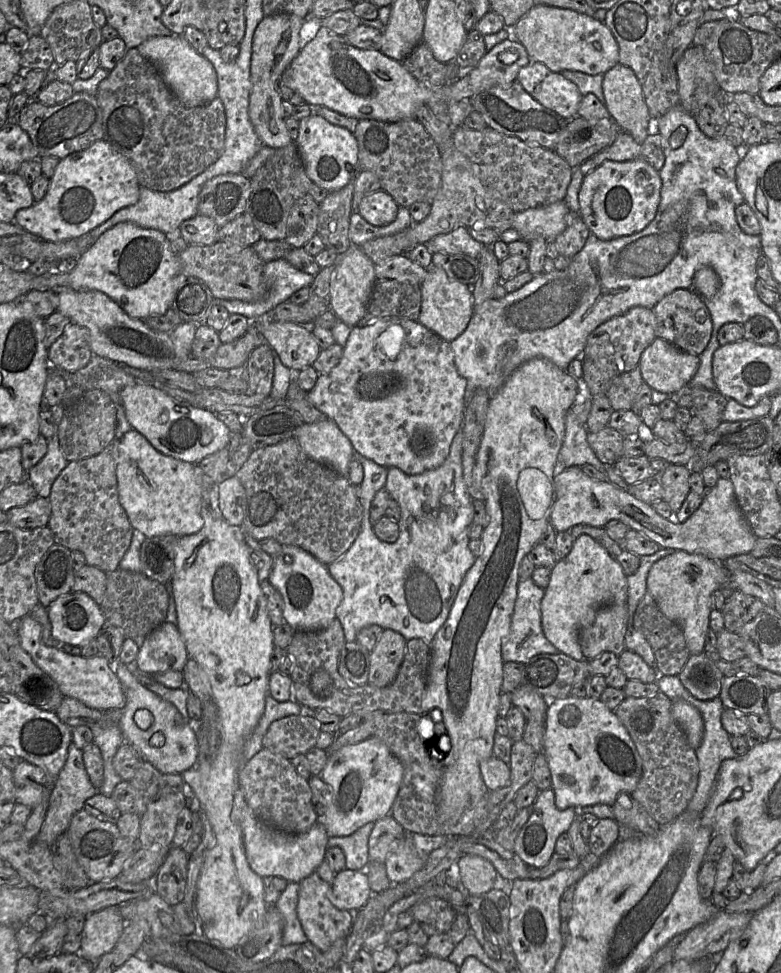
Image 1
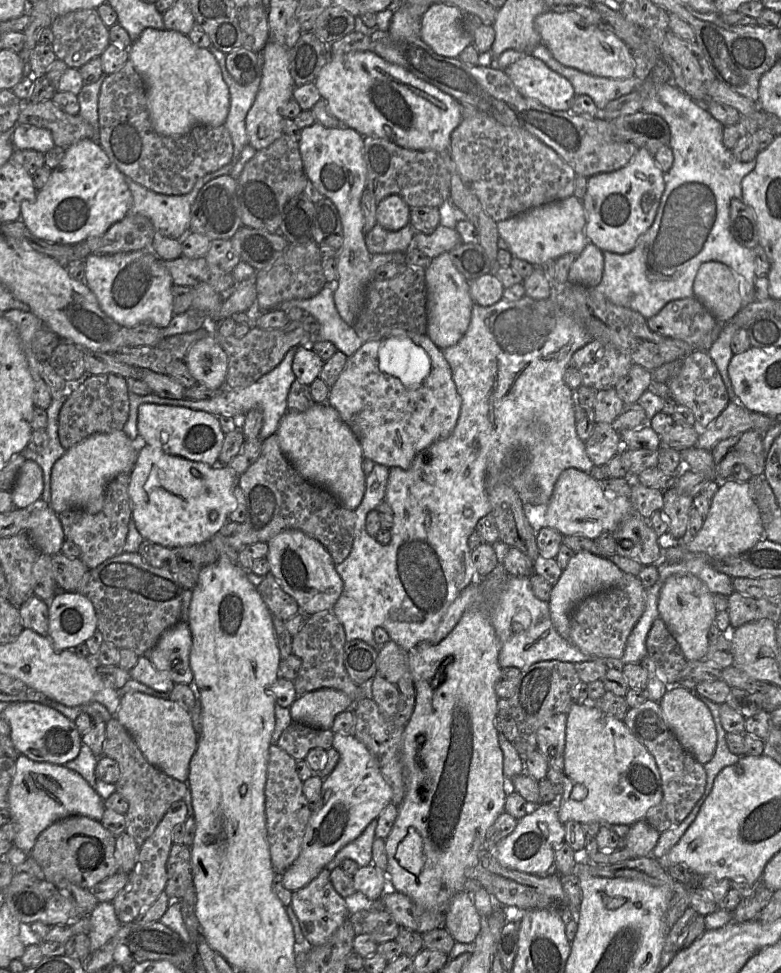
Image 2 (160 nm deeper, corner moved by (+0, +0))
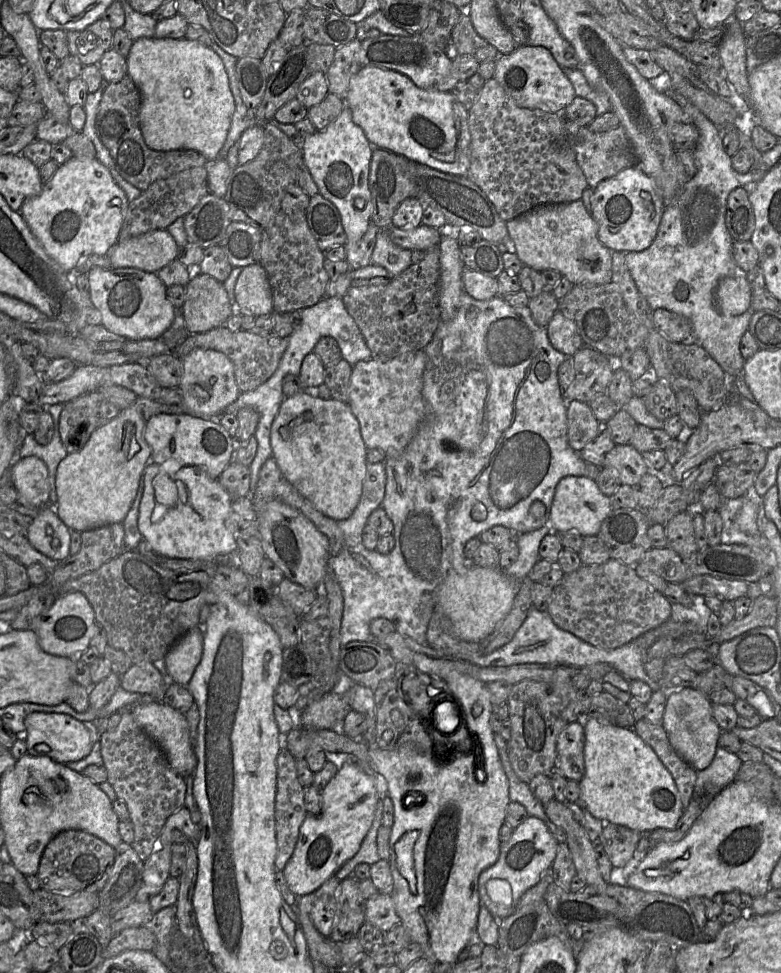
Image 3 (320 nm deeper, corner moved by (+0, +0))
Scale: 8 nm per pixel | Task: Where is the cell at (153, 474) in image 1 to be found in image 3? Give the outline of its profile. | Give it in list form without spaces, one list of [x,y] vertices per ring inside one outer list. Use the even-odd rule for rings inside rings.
[[[175,459],[162,464],[150,462],[143,471],[144,491],[140,503],[138,528],[151,546],[168,558],[208,560],[238,549],[240,528],[232,508],[232,500],[219,480],[212,479],[204,468],[188,466]]]

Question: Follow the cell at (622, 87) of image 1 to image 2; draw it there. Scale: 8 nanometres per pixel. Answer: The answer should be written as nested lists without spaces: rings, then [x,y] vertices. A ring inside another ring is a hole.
[[[643,147],[624,167],[588,178],[583,200],[588,240],[602,251],[616,254],[632,251],[638,238],[653,224],[664,189],[665,173],[653,154]]]

